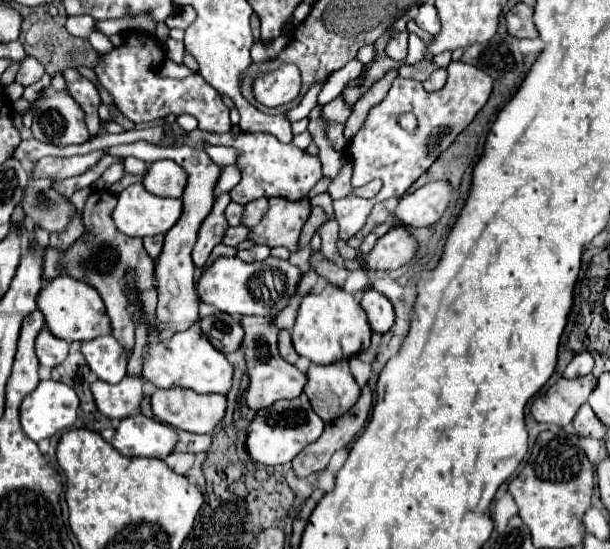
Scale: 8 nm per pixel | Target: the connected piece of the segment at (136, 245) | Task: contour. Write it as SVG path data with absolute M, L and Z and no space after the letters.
M93 190L89 194L85 208L83 208L83 222L85 222L85 226L89 226L89 230L93 230L93 238L89 238L89 242L75 242L65 252L47 248L45 264L43 264L43 278L53 278L57 274L59 262L65 266L65 270L73 278L77 278L77 280L87 278L105 302L107 314L111 318L111 336L127 352L133 352L135 326L133 326L133 320L129 318L129 302L125 302L125 290L121 290L121 270L125 270L125 266L133 266L137 270L137 288L143 292L145 288L149 288L153 284L153 260L149 258L149 254L145 254L141 238L129 238L115 228L115 224L111 220L113 206L115 206L115 194L111 194L107 190Z

